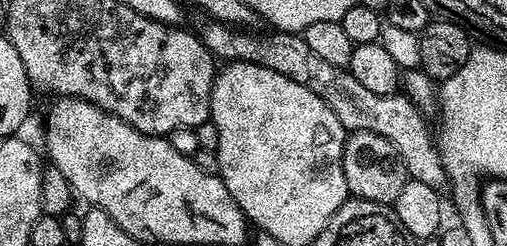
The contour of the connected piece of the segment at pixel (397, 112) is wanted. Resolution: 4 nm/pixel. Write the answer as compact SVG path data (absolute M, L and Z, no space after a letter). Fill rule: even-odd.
M206 22L202 32L200 31L200 39L202 45L219 61L243 60L245 64L259 64L268 70L276 70L276 74L284 74L284 78L292 78L292 82L300 82L300 86L312 90L312 94L319 96L330 107L332 114L336 114L336 118L340 118L343 128L350 132L371 132L388 138L388 142L392 142L392 146L396 146L396 154L406 165L406 175L409 179L424 182L424 186L432 186L439 190L445 189L448 173L445 166L442 165L442 156L438 153L435 137L432 132L430 136L429 130L426 129L425 120L427 119L423 116L423 113L418 111L418 108L405 94L392 96L372 94L372 90L367 90L366 87L360 86L360 82L356 82L356 78L350 71L328 66L328 62L321 60L309 48L308 42L302 40L301 35L277 30L271 31L271 33L271 36L253 36L250 30L243 30L238 26Z

